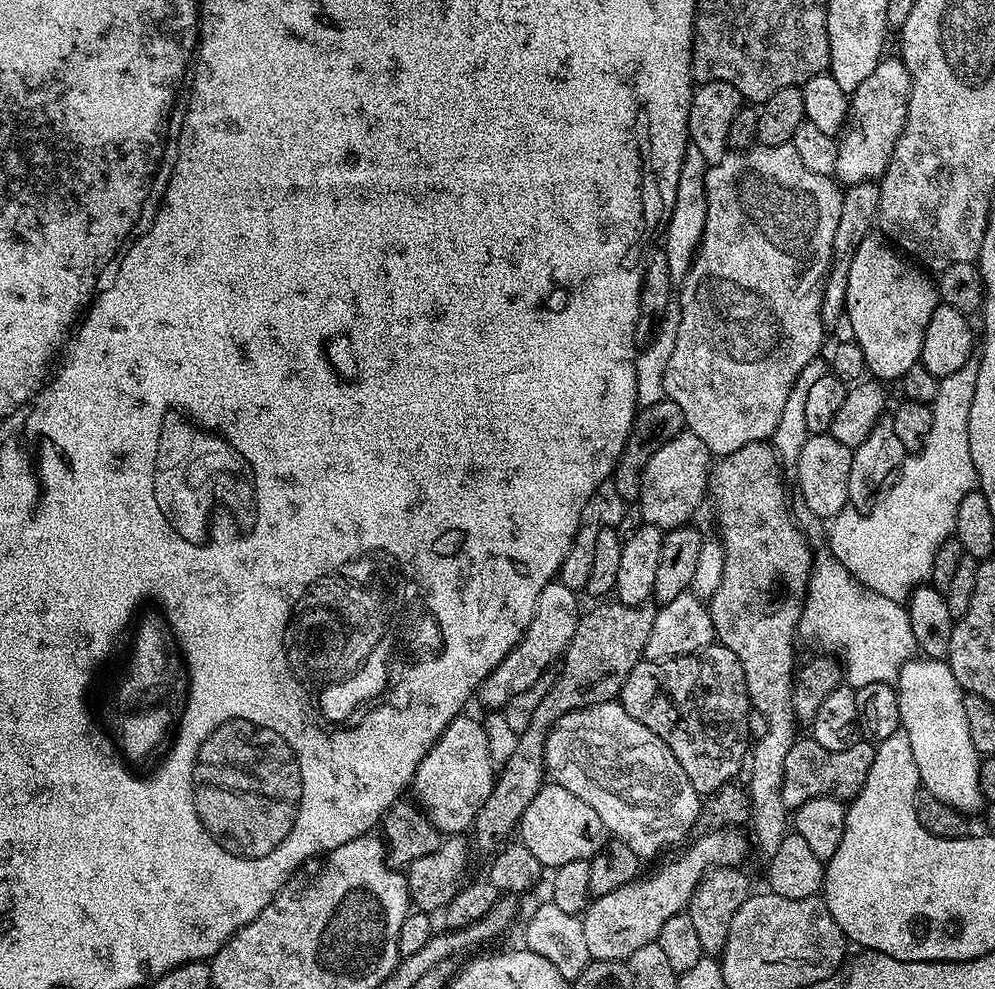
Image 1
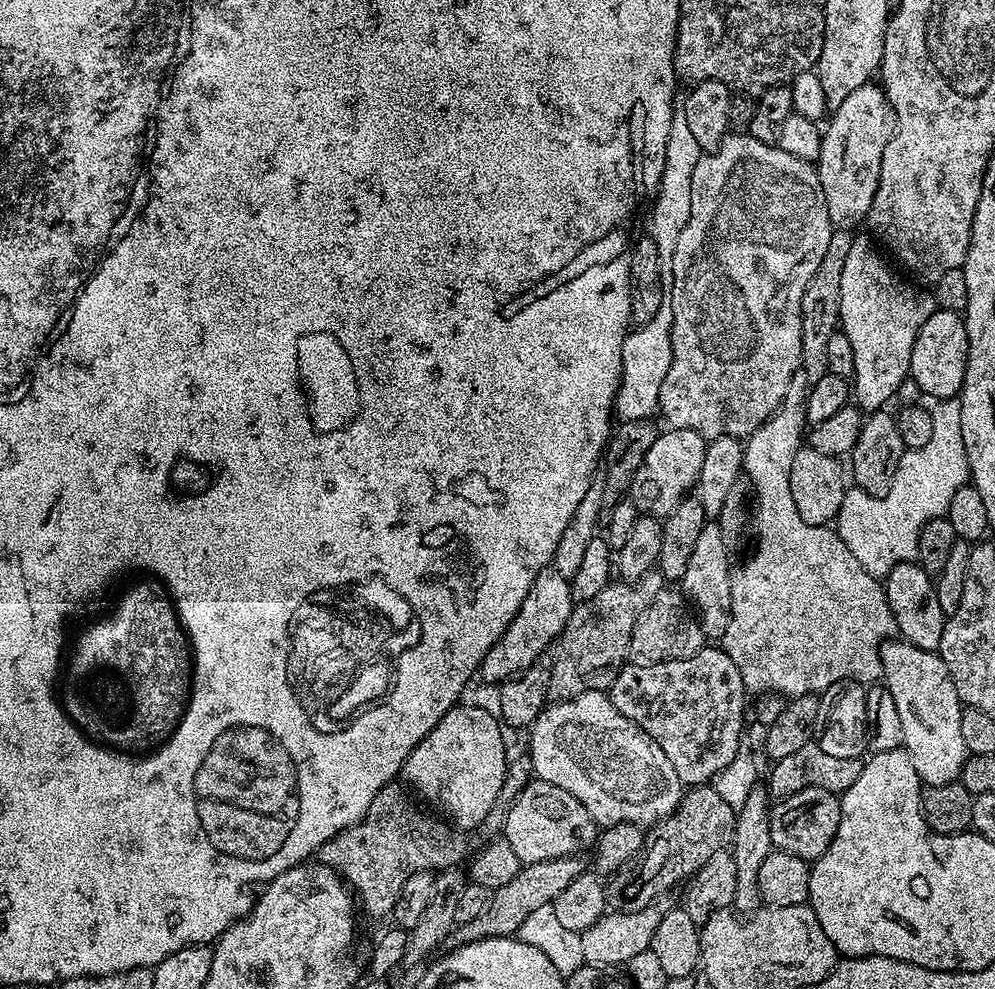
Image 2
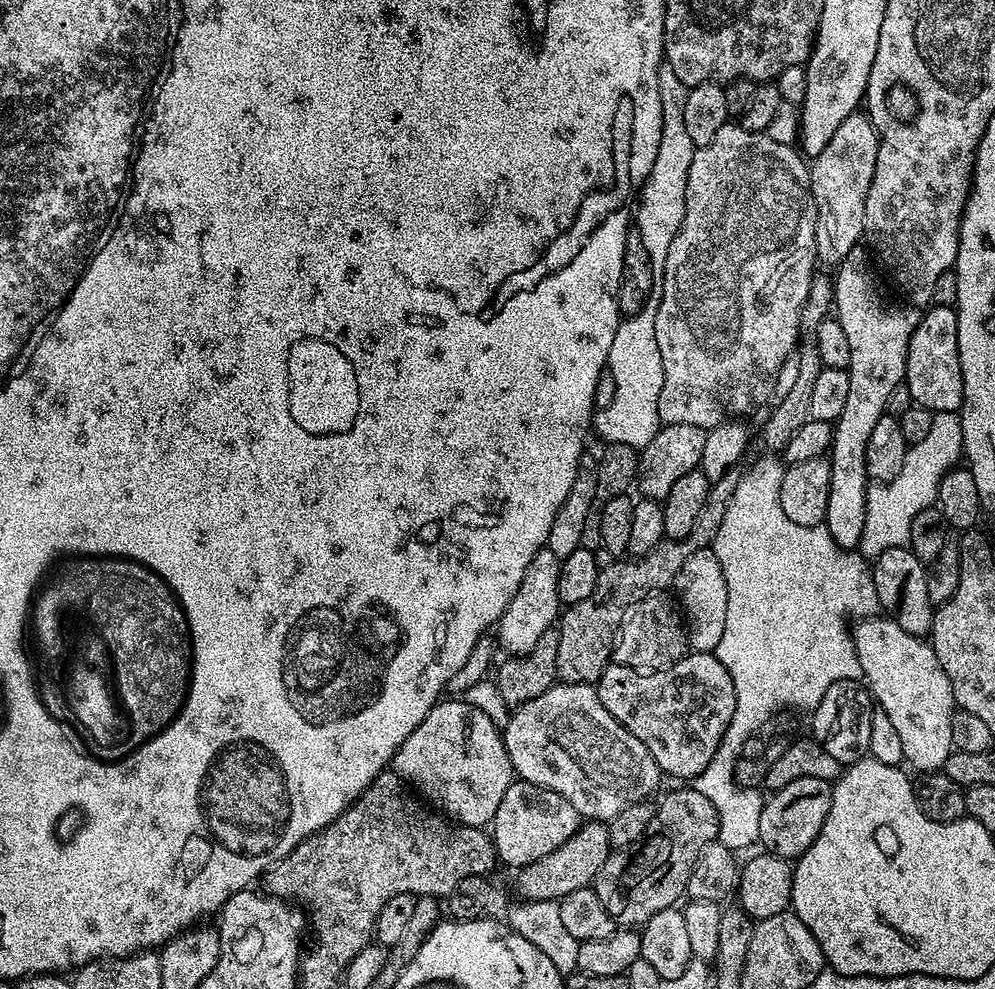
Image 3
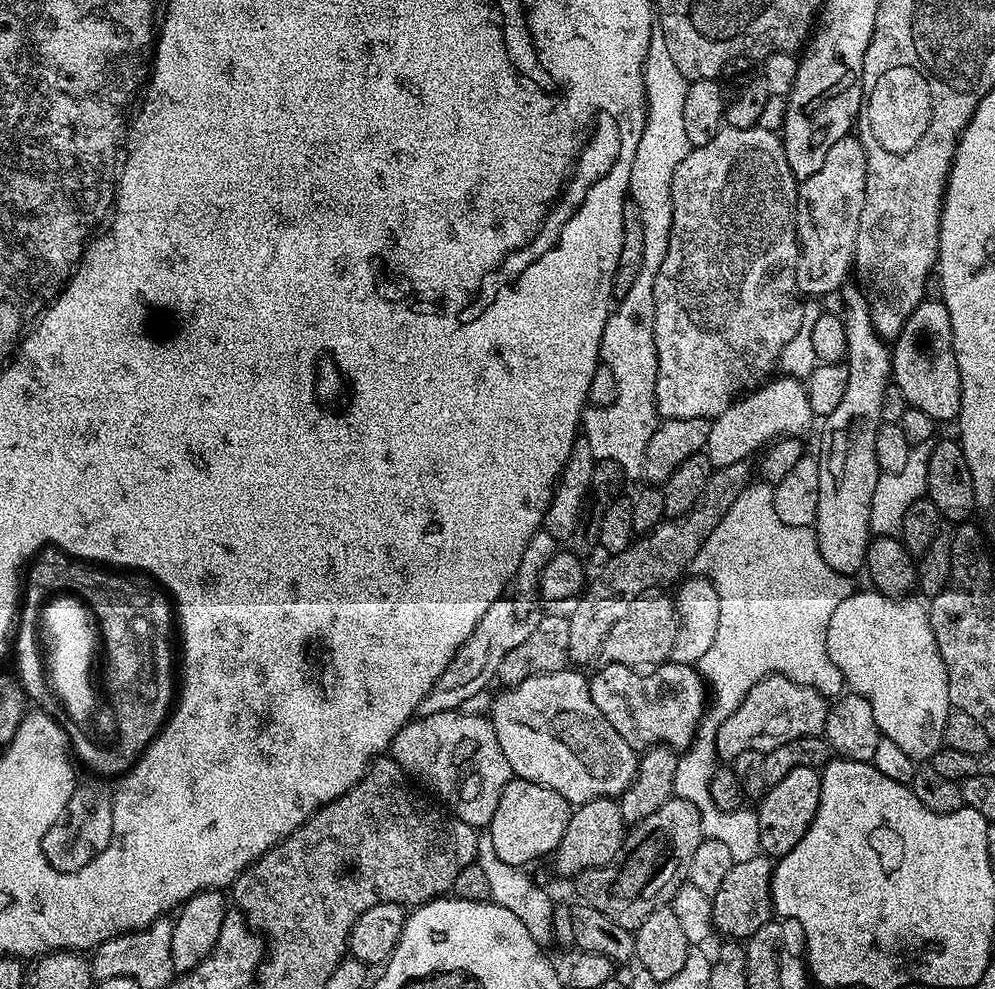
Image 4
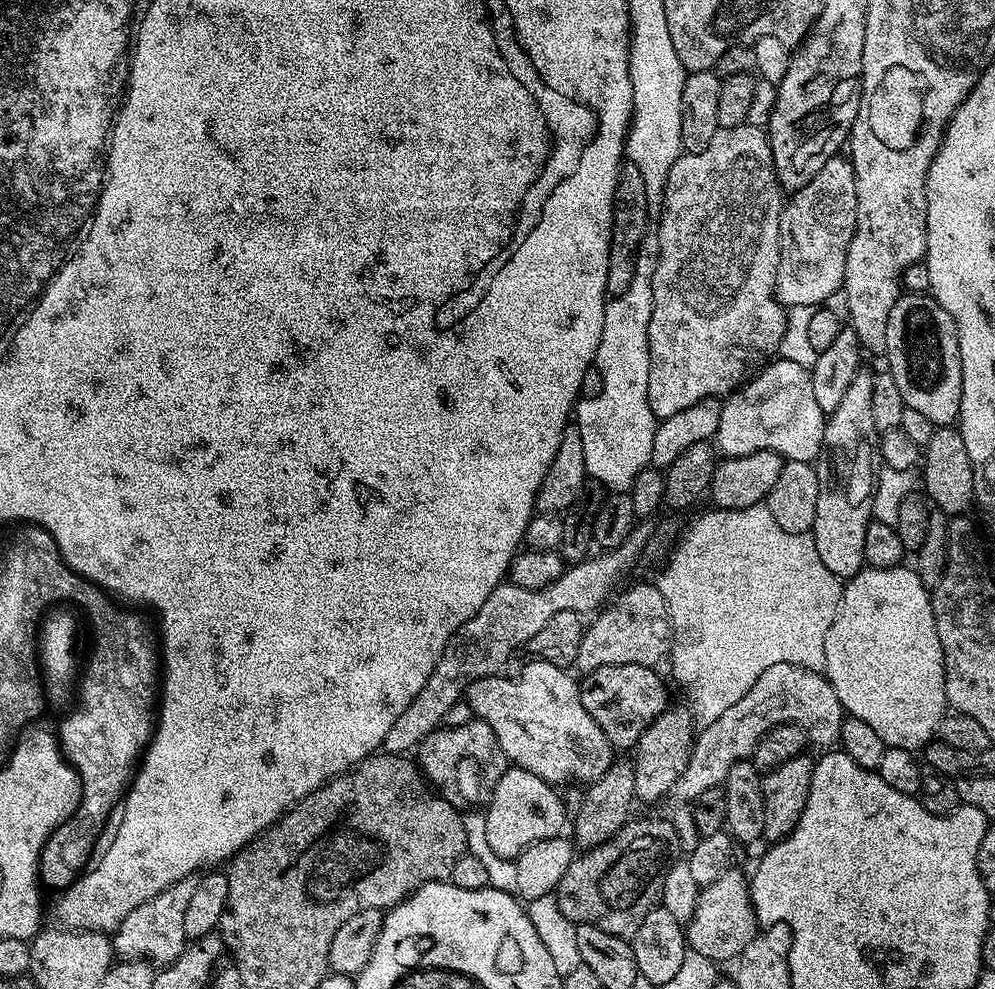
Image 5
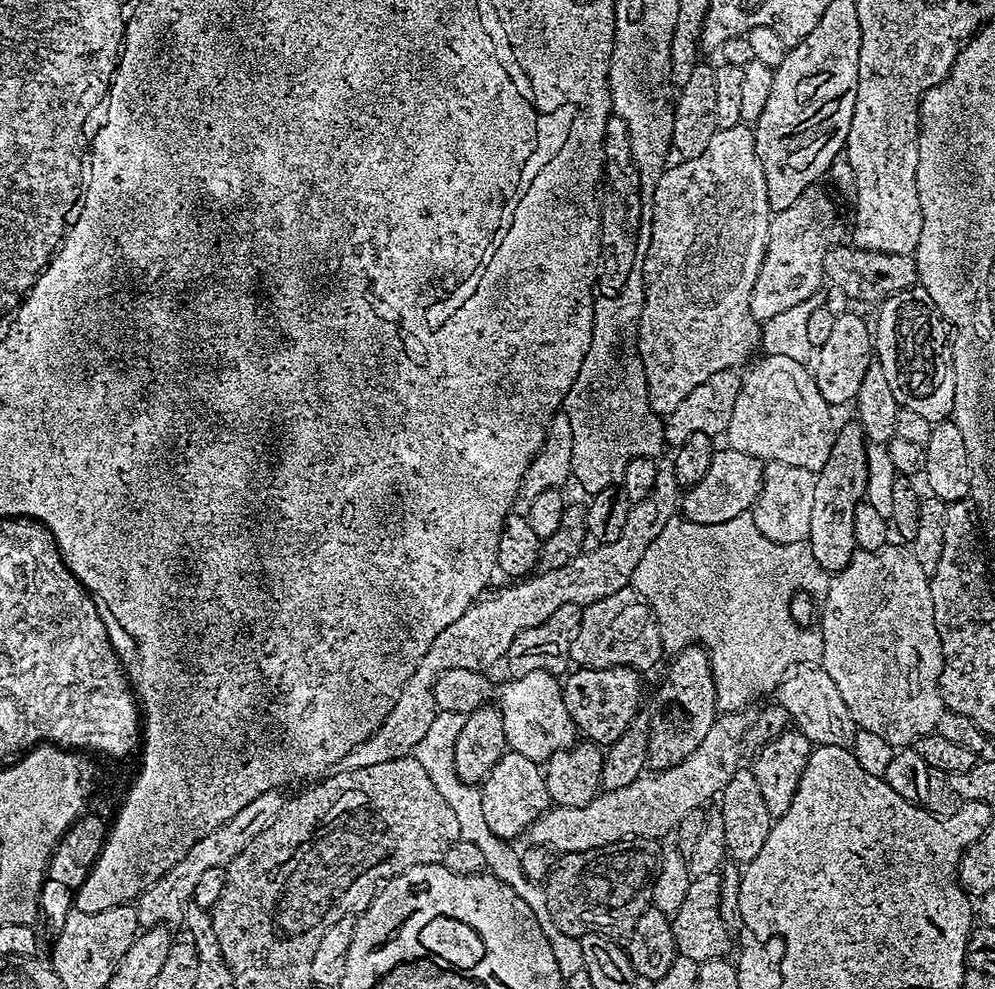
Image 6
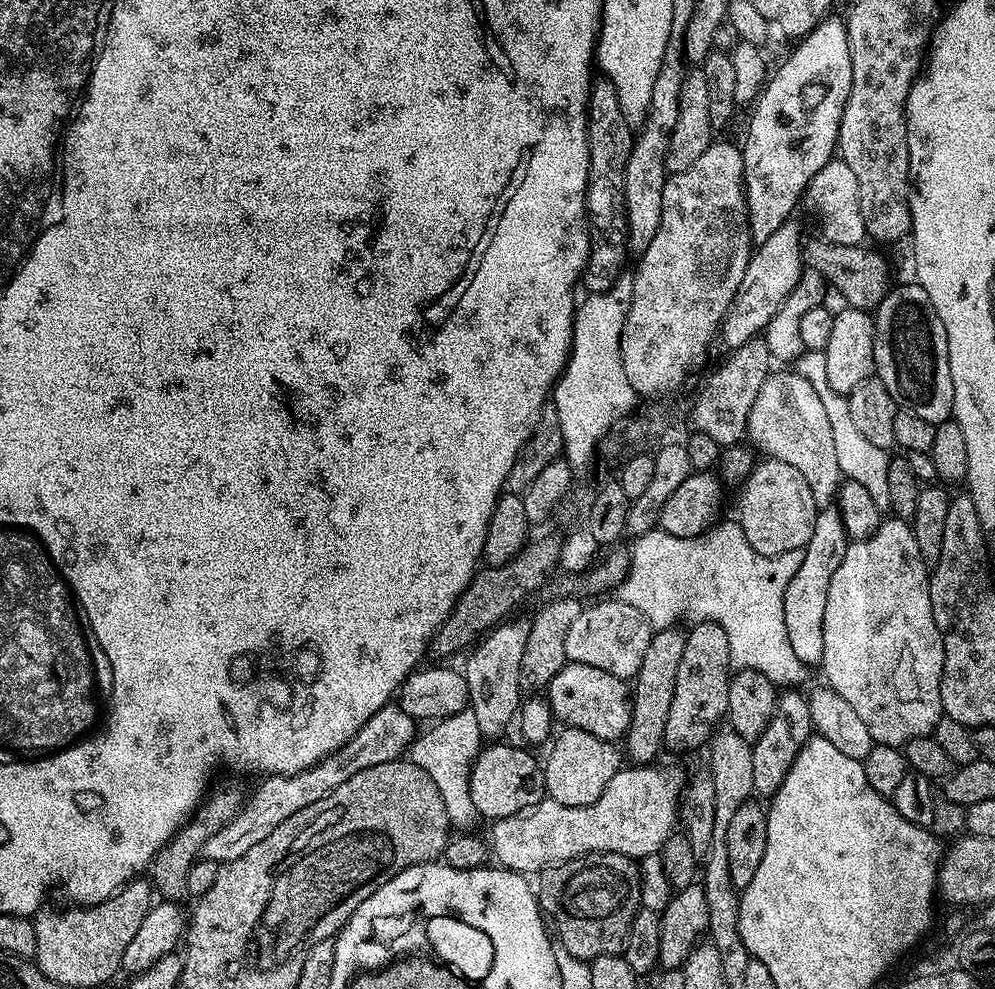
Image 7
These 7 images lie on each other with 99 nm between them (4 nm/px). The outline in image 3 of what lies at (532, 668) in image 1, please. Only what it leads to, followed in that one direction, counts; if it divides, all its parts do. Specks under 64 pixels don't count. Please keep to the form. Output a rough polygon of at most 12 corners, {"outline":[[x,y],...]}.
{"outline":[[534,554],[494,628],[508,656],[534,650],[557,623],[560,561]]}

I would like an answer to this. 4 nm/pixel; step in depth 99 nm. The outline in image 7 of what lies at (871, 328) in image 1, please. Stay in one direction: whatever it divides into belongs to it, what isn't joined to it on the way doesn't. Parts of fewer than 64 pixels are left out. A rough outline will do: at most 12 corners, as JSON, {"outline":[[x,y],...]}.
{"outline":[[821,507],[782,598],[786,638],[805,666],[823,661],[830,578],[849,538]]}

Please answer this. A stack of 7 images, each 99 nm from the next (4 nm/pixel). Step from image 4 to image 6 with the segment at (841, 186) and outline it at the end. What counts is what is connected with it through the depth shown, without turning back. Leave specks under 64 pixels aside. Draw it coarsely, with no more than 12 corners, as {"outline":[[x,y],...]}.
{"outline":[[820,187],[773,215],[750,310],[763,322],[825,283],[845,239]]}

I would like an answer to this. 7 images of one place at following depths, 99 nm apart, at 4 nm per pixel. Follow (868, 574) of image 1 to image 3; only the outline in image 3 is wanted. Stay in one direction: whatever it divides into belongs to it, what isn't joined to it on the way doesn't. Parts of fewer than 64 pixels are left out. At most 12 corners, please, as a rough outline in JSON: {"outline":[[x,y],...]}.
{"outline":[[934,412],[898,478],[869,483],[858,549],[905,547],[914,514],[964,454],[954,412]]}

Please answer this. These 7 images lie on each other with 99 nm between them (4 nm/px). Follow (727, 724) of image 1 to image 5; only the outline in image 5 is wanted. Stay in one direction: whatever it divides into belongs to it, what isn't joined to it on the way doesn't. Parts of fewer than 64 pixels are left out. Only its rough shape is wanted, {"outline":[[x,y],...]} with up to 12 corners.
{"outline":[[611,664],[579,681],[613,749],[669,708],[655,667]]}

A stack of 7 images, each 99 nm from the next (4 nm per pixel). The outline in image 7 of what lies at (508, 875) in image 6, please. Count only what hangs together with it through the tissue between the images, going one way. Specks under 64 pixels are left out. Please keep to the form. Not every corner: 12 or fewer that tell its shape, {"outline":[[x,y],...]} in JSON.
{"outline":[[470,710],[437,720],[410,745],[453,825],[478,820],[468,775],[480,755]]}

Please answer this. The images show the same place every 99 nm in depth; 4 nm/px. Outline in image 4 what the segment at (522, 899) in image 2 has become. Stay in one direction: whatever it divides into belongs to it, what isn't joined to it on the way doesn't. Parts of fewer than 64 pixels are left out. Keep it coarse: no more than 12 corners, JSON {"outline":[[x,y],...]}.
{"outline":[[619,799],[571,809],[554,853],[575,878],[607,868],[624,845]]}

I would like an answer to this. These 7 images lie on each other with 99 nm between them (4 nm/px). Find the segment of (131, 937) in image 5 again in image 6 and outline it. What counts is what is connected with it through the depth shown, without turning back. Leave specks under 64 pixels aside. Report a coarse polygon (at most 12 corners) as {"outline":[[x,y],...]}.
{"outline":[[279,791],[208,832],[136,897],[141,929],[179,925],[206,870],[227,868],[284,813]]}

